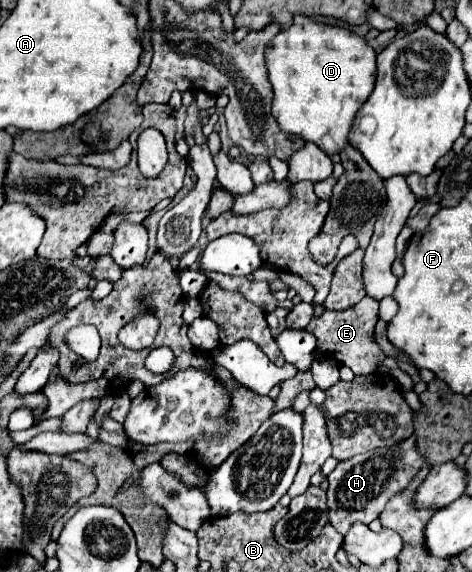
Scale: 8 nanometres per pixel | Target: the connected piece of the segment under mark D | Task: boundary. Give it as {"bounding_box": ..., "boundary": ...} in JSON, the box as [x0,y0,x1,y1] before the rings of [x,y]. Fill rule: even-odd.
{"bounding_box":[267,16,377,156],"boundary":[[[295,16],[293,24],[275,36],[267,50],[267,70],[275,92],[273,116],[279,128],[315,142],[329,156],[339,154],[349,144],[347,134],[357,110],[373,92],[375,58],[377,52],[351,30]]]}

